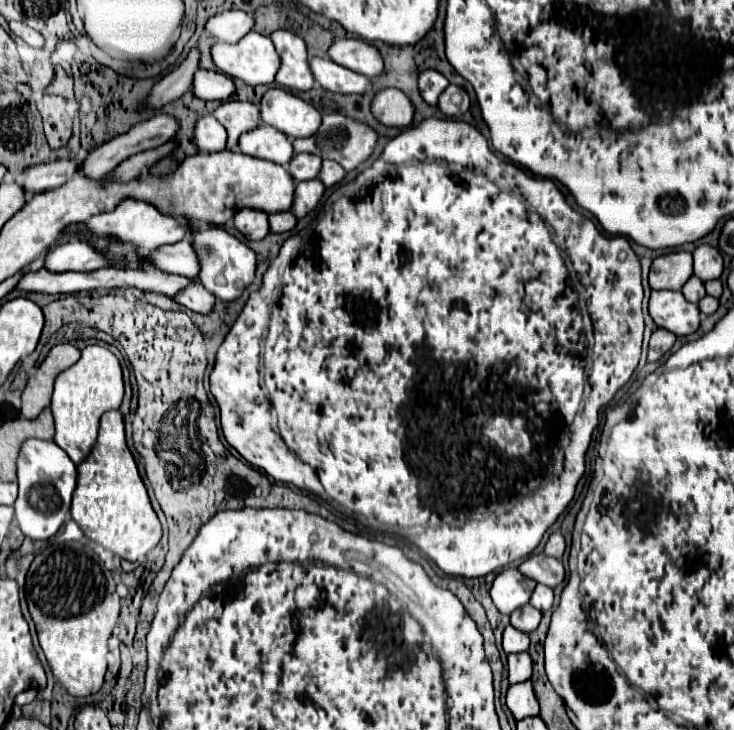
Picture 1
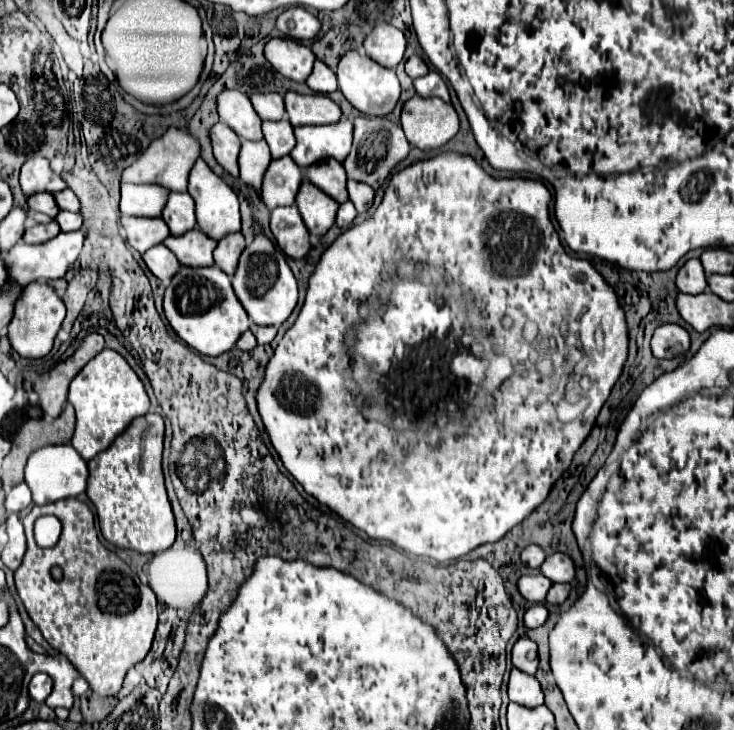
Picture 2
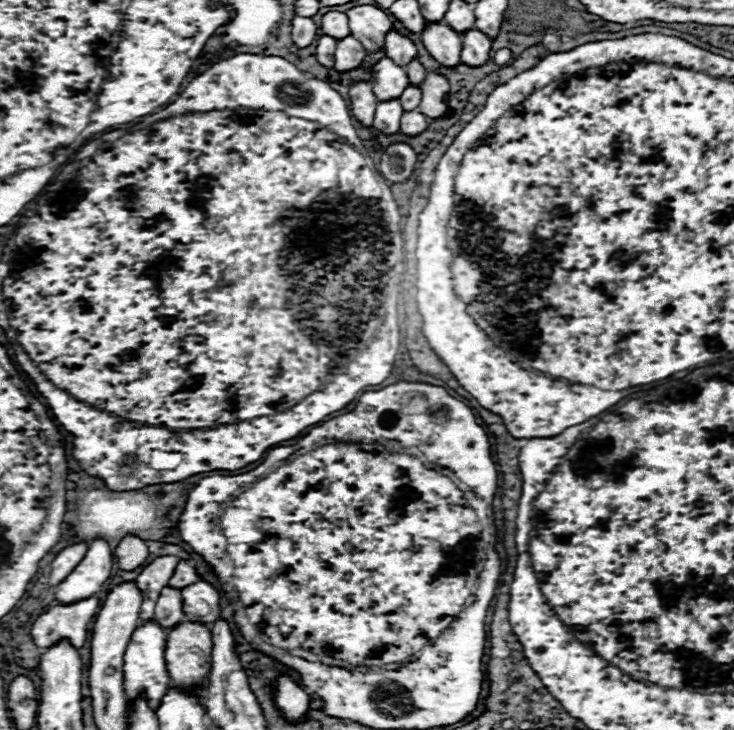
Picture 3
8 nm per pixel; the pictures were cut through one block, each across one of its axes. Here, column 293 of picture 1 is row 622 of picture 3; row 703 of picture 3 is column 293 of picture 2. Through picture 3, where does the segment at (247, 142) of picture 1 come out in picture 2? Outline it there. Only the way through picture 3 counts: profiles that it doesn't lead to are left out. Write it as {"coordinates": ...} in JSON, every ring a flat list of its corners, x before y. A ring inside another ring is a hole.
{"coordinates":[[348,118,328,126,300,126,294,128,296,148,290,152,298,166,308,168,324,158,342,162,352,146,352,122]]}

